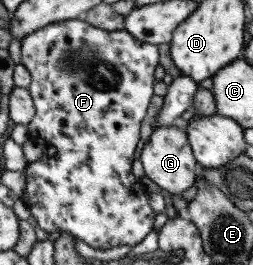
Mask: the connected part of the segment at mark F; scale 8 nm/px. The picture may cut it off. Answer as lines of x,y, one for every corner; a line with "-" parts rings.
81,17
47,24
45,27
21,38
20,43
20,65
30,74
30,85
27,85
26,89
29,91
35,109
34,117
26,126
28,140
42,148
49,145
49,147
55,149
55,154
52,157
45,156
29,162
25,167
25,190
19,199
29,209
31,220
34,220
36,225
47,233
65,231
65,233
71,234
75,239
81,239
83,243
93,247
93,249
111,249
111,247
119,247
119,245
131,245
131,247
137,245
137,243
143,241
147,233
151,233
153,217
156,215
149,204
147,204
145,195
148,193
144,186
138,178
131,174
131,162
133,161
133,153
135,153
137,141
139,141
141,120
144,119
143,116
145,116
151,96
154,95
152,91
155,82
153,73
158,66
157,47
149,43
143,43
143,41
137,41
135,37
131,37
131,33
127,33
123,29
105,31
98,27
93,27
93,25
83,21

